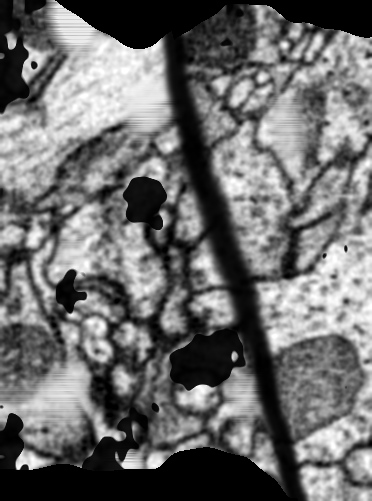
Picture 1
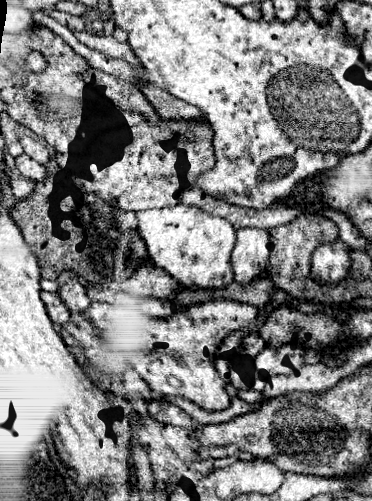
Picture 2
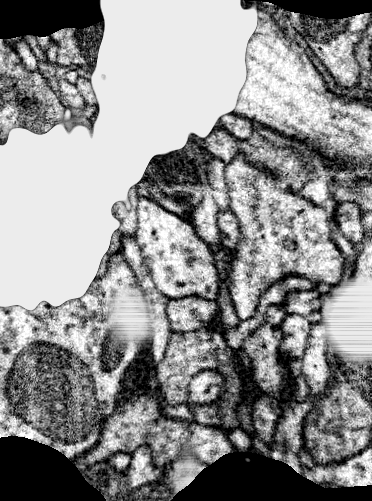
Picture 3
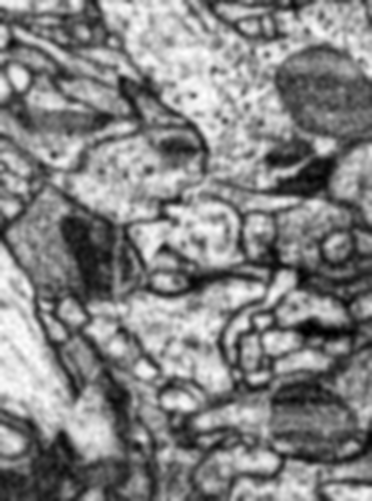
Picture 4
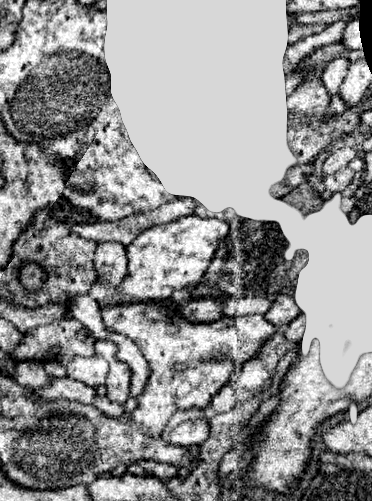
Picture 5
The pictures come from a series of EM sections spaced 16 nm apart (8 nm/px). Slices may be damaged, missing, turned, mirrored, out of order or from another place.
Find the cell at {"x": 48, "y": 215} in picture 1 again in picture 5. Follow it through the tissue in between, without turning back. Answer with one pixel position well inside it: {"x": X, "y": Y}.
{"x": 192, "y": 433}

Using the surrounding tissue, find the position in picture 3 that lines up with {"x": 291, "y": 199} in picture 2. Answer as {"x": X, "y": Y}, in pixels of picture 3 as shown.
{"x": 144, "y": 361}

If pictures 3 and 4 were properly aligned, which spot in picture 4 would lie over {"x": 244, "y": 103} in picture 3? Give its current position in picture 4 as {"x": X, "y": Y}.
{"x": 33, "y": 335}

